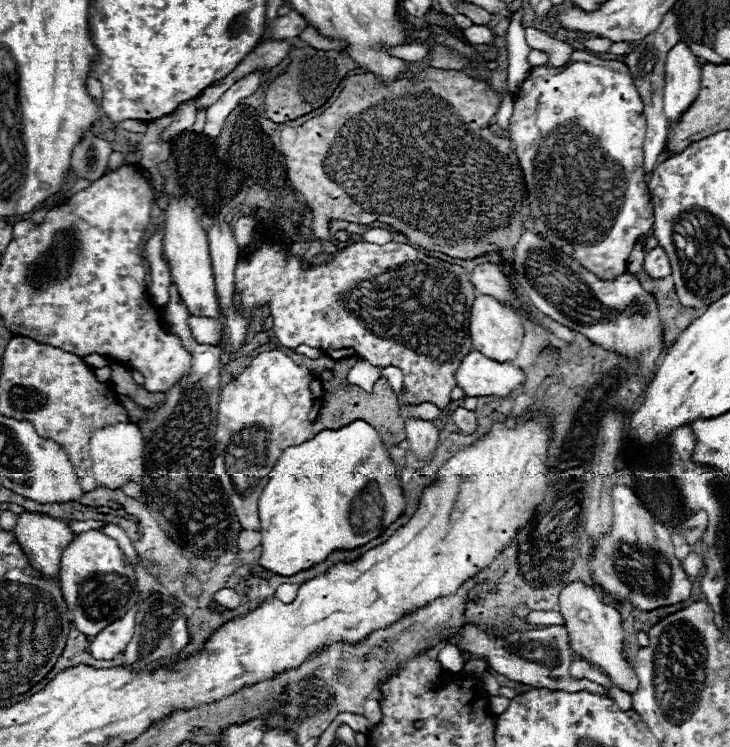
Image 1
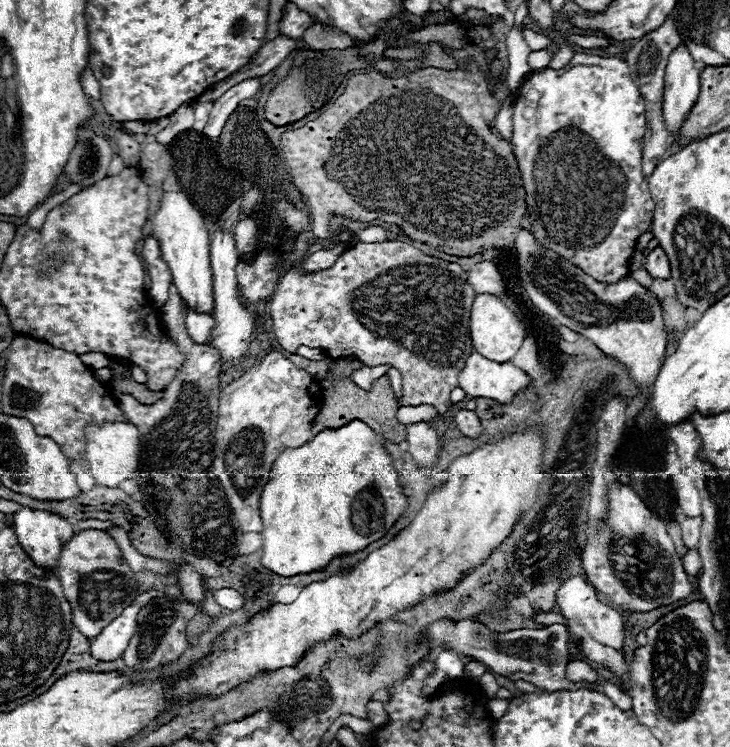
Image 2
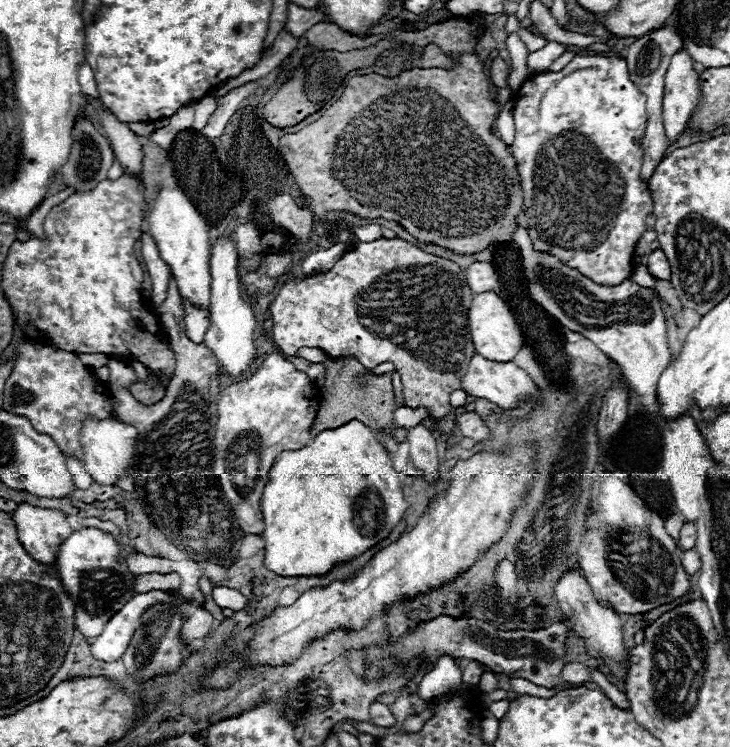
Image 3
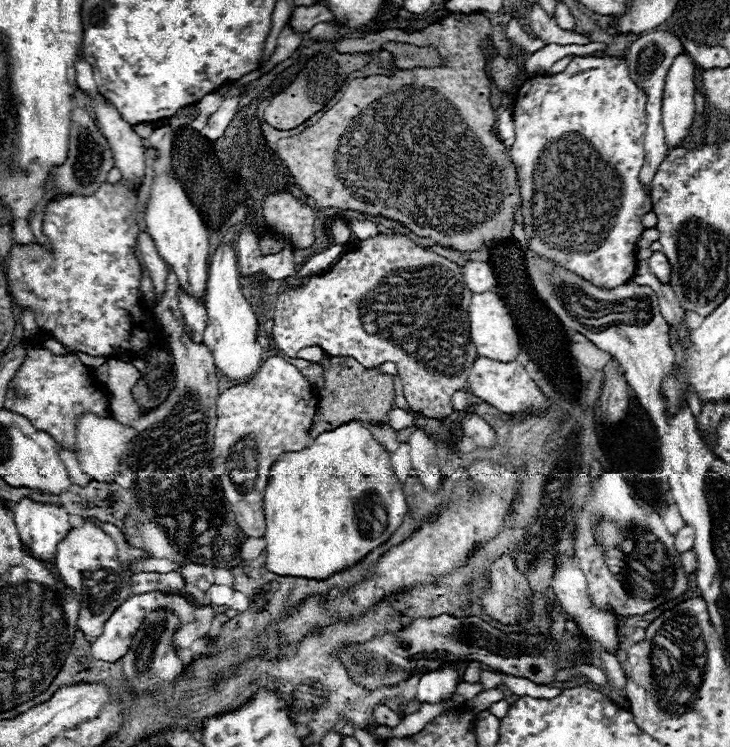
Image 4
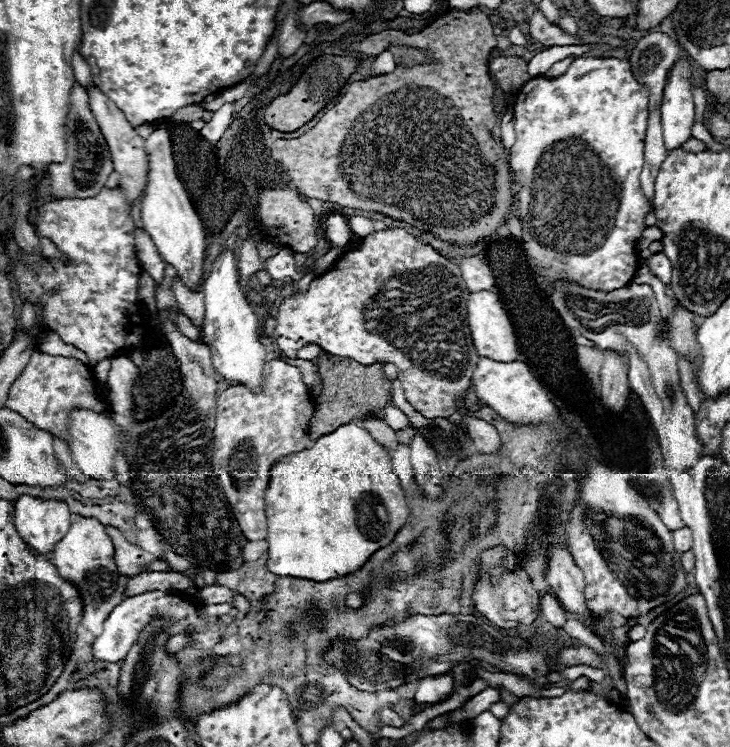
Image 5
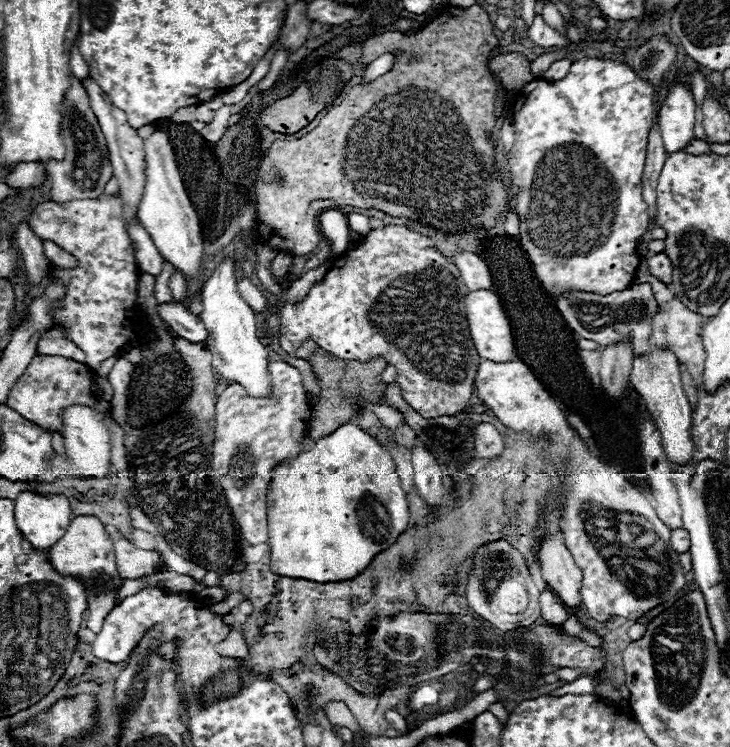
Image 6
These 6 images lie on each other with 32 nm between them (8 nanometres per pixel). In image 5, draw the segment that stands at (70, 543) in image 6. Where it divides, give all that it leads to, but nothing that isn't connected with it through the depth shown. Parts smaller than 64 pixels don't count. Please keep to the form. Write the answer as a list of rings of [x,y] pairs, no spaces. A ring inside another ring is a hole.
[[[84,516],[76,518],[76,522],[68,528],[66,536],[54,546],[50,560],[64,580],[70,580],[78,588],[82,588],[82,598],[86,604],[84,604],[80,624],[82,628],[98,636],[112,608],[124,600],[122,592],[128,582],[128,578],[118,572],[118,566],[114,560],[114,544],[106,534],[104,526],[96,518],[84,518]]]

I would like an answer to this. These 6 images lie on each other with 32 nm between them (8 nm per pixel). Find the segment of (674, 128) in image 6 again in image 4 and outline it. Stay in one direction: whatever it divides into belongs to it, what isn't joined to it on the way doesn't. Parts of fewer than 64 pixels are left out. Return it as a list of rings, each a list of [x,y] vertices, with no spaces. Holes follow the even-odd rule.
[[[680,54],[668,70],[662,100],[662,126],[668,148],[678,146],[690,134],[694,122],[694,92],[696,78],[692,60]]]

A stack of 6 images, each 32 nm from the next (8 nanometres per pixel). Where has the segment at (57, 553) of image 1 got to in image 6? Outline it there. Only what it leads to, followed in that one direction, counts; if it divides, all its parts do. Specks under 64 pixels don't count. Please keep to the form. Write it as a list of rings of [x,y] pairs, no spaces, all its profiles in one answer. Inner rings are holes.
[[[20,492],[14,504],[16,526],[40,550],[60,540],[70,524],[70,504],[64,494],[42,496],[36,492]]]

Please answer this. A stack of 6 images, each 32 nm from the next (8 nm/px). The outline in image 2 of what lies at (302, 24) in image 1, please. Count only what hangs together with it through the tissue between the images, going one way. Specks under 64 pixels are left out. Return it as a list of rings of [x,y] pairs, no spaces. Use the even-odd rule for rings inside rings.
[[[290,4],[284,20],[280,22],[280,34],[286,34],[290,38],[300,38],[304,30],[310,28],[312,24],[314,24],[314,18],[308,12],[298,10],[294,4]]]

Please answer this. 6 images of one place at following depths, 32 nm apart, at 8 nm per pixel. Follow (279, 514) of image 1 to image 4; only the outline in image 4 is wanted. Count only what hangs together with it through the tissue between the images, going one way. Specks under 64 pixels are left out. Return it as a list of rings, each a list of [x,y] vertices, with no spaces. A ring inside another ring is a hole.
[[[352,420],[332,432],[320,434],[310,448],[282,454],[272,466],[264,490],[266,568],[278,576],[324,580],[352,568],[368,552],[386,544],[406,514],[408,504],[402,484],[390,466],[390,452],[372,438],[368,428]]]

